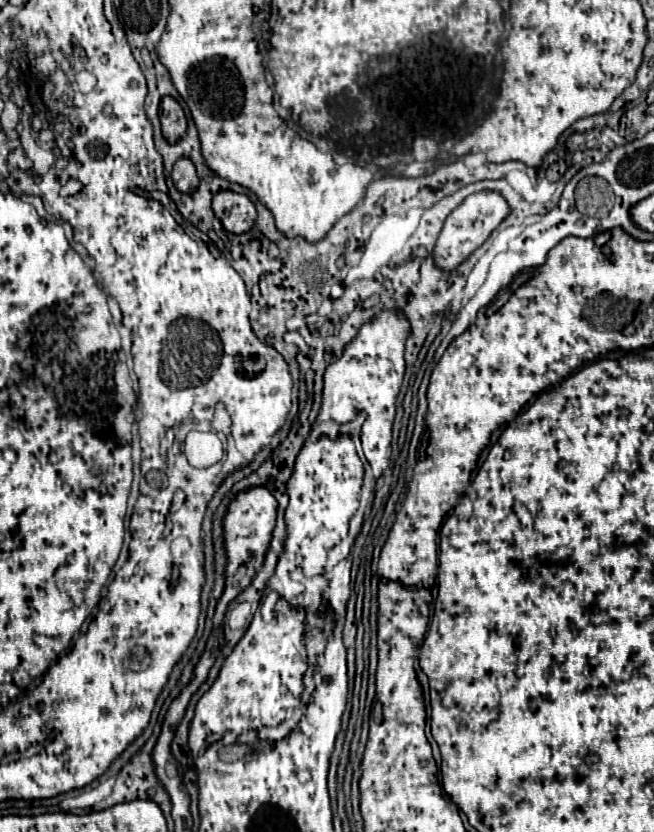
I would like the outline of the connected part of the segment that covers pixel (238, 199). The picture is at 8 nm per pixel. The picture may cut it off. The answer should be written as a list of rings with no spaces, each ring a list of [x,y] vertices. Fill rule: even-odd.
[[[231,190],[219,192],[213,198],[213,212],[221,220],[223,228],[233,234],[249,232],[257,218],[253,202],[245,194],[235,194]]]

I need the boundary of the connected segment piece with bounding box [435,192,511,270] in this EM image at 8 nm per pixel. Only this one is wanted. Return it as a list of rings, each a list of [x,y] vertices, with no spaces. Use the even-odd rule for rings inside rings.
[[[475,192],[469,198],[465,198],[463,204],[449,214],[449,218],[445,220],[443,232],[437,239],[437,246],[435,246],[435,262],[437,262],[437,266],[443,268],[443,270],[453,270],[455,266],[459,266],[463,260],[469,258],[469,254],[475,248],[479,248],[489,238],[489,234],[499,226],[499,222],[509,212],[511,212],[511,208],[503,200],[503,196],[497,194],[497,192]],[[469,228],[473,228],[475,234],[471,234]]]

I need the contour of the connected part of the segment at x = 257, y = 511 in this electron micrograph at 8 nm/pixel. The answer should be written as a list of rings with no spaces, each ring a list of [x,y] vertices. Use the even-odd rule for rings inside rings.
[[[249,488],[241,492],[231,504],[225,514],[225,544],[227,544],[227,581],[224,592],[219,599],[213,616],[213,629],[221,627],[222,620],[230,602],[235,599],[235,590],[243,592],[243,584],[249,584],[249,580],[259,572],[263,566],[265,554],[269,550],[269,542],[273,538],[275,522],[277,522],[277,500],[267,488]],[[231,580],[235,580],[235,584]]]

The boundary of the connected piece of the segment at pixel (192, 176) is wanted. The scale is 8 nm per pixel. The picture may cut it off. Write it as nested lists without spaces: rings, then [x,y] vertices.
[[[179,158],[177,162],[175,162],[175,166],[173,166],[173,172],[171,172],[171,180],[173,180],[173,184],[175,184],[175,188],[179,190],[179,192],[193,192],[193,190],[197,190],[197,186],[199,186],[199,178],[197,178],[197,174],[195,174],[195,166],[193,166],[193,162],[191,160],[187,160],[187,158]]]

